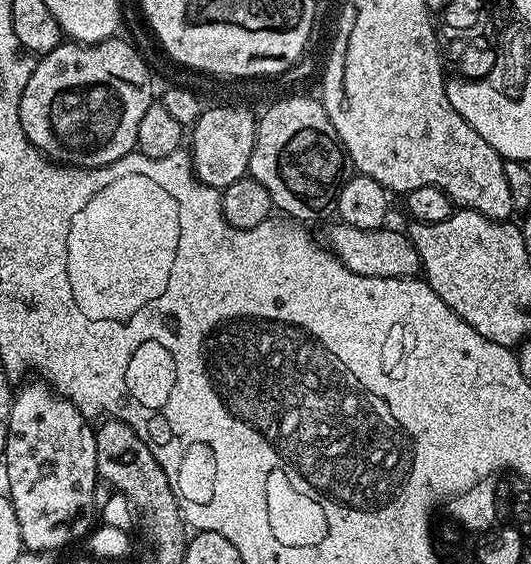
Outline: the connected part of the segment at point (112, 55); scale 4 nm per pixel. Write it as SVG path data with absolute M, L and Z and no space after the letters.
M121 38L104 39L101 43L62 41L55 49L51 49L34 62L33 72L19 101L19 121L23 125L23 133L27 133L31 145L35 145L43 154L58 164L70 167L102 167L111 161L119 161L119 157L130 154L136 148L139 121L143 121L143 113L147 113L147 109L155 102L155 91L153 95L153 79L149 76L149 67L145 64L144 57L127 40Z

